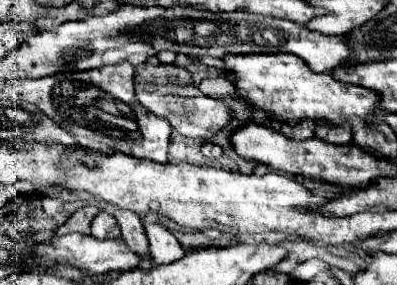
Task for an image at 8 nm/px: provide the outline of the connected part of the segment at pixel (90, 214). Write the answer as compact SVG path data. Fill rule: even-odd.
M92 205L80 207L64 225L60 225L54 235L66 235L66 233L82 233L82 235L90 235L90 223L96 217L98 209Z

